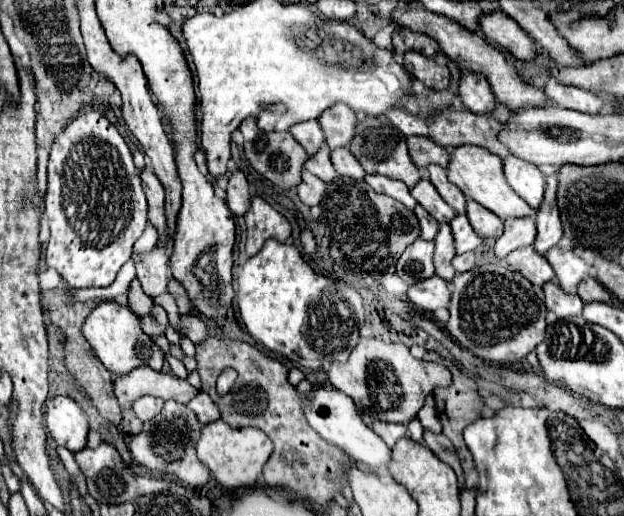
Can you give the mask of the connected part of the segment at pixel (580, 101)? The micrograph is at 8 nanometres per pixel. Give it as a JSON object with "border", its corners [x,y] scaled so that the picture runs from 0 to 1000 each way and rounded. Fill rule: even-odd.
{"border":[[[880,145],[873,161],[873,180],[877,188],[883,188],[883,196],[889,196],[889,203],[934,219],[960,219],[970,203],[970,196],[960,184],[921,165],[905,165],[893,157],[886,145]]]}

